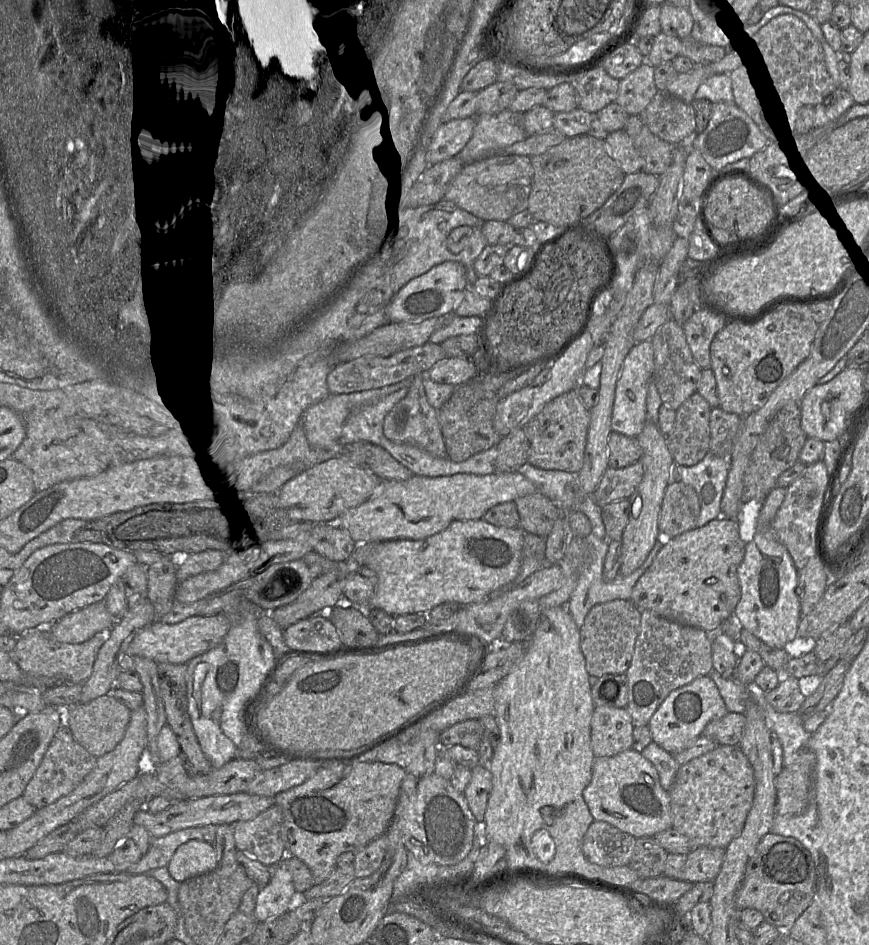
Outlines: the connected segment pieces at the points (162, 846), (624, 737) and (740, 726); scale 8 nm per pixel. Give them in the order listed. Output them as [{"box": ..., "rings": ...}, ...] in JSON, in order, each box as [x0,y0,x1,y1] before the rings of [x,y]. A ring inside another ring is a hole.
[{"box":[127,824,217,874],"rings":[[[209,824],[186,828],[168,835],[154,838],[147,853],[141,856],[140,860],[131,865],[127,872],[133,874],[148,873],[149,871],[166,867],[176,849],[183,843],[197,839],[213,844],[215,847],[217,825]]]},{"box":[590,706,633,758],"rings":[[[595,706],[590,740],[595,758],[612,757],[632,748],[633,722],[628,710],[610,706]]]},{"box":[702,712,746,745],"rings":[[[728,712],[720,719],[711,721],[702,736],[720,745],[738,745],[744,730],[746,718],[743,713]]]}]

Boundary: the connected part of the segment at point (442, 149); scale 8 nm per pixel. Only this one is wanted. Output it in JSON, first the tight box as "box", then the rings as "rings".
{"box":[427,117,474,165],"rings":[[[474,117],[441,123],[427,150],[428,165],[434,165],[457,156],[471,138],[474,127]]]}

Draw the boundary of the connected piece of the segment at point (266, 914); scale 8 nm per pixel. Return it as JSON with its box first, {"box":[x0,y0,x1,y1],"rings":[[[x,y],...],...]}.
{"box":[254,865,297,922],"rings":[[[282,865],[271,866],[269,882],[259,890],[254,917],[263,922],[290,910],[297,900],[297,891],[289,870]]]}

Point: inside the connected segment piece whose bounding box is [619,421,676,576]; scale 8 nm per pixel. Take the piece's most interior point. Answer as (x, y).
(640, 535)

